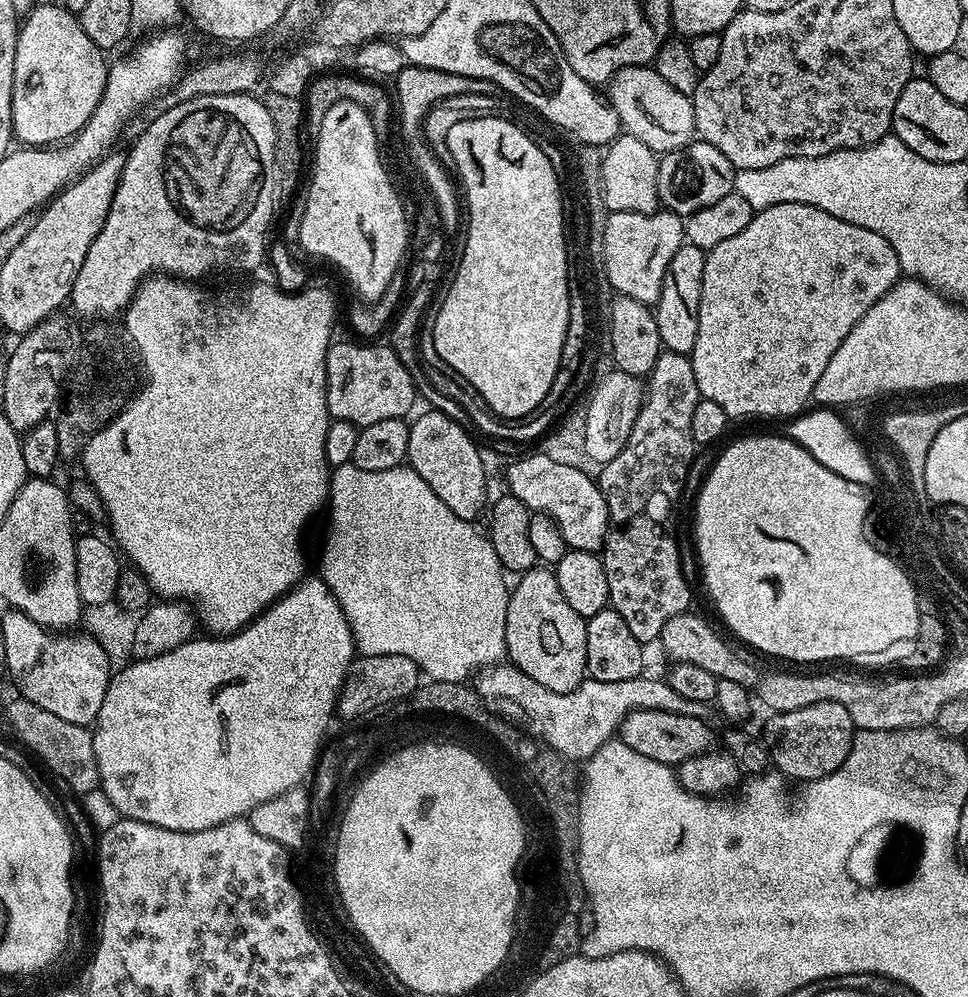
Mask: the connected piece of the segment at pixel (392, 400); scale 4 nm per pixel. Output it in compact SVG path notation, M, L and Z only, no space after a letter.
M356 342L360 344L333 343L328 349L326 358L326 402L328 403L328 415L332 420L350 422L362 429L374 422L383 422L386 418L404 418L408 411L418 401L416 381L413 373L398 358L398 354L391 348L384 348L380 342Z

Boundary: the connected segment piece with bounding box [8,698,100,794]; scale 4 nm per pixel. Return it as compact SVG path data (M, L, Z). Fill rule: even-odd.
M23 698L15 699L8 704L8 724L16 731L15 739L35 759L37 756L49 773L52 771L54 775L61 776L77 794L98 787L100 771L94 754L91 731L85 725L65 722L63 718L57 718L55 714L50 714L50 710L42 710L42 706L34 706L34 702Z

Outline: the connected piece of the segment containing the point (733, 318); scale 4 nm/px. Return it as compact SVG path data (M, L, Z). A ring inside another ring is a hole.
M802 202L759 209L746 230L726 238L704 257L698 339L690 354L701 397L722 406L730 418L800 416L809 407L822 370L834 358L834 350L842 346L842 338L901 276L894 246L874 230L854 226Z

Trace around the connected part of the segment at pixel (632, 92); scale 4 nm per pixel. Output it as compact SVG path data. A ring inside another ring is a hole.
M639 64L618 70L606 85L606 99L618 114L621 129L627 135L638 138L638 142L646 142L650 150L663 154L693 143L696 123L692 98L678 94L678 90L664 81L655 67Z

